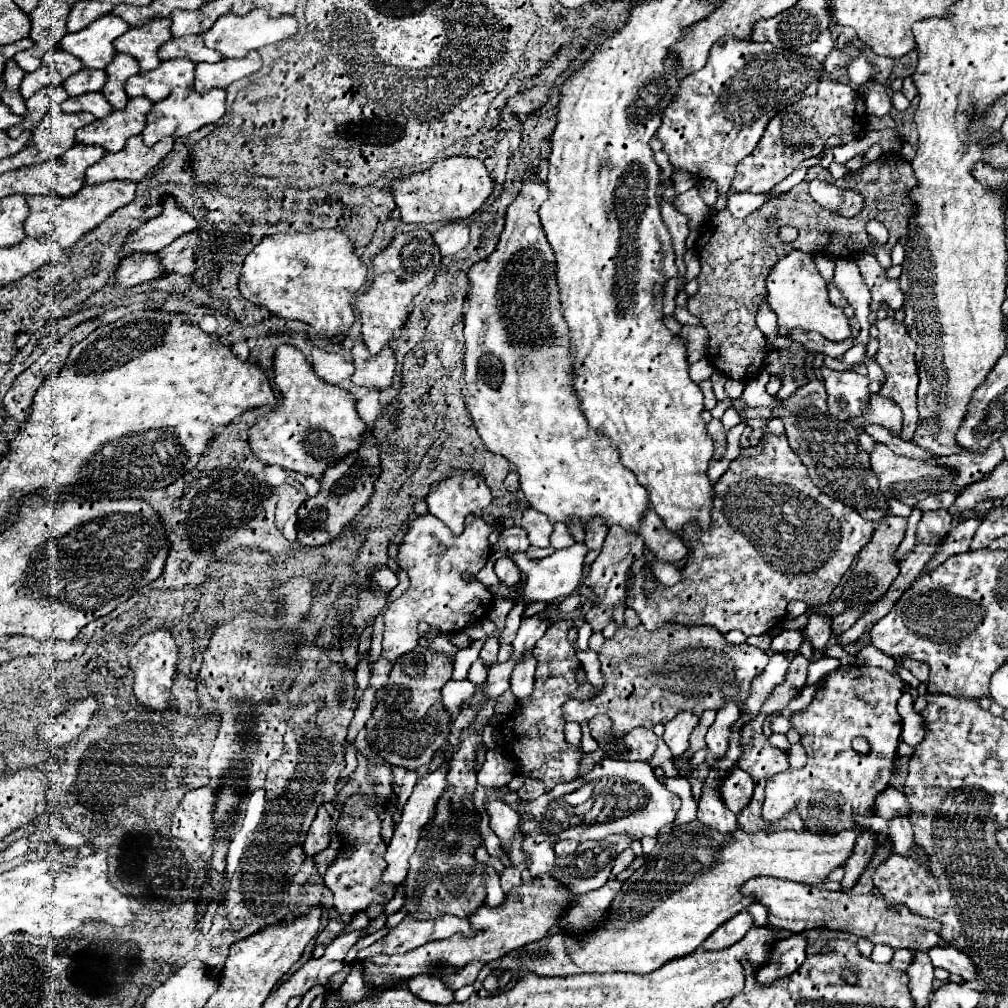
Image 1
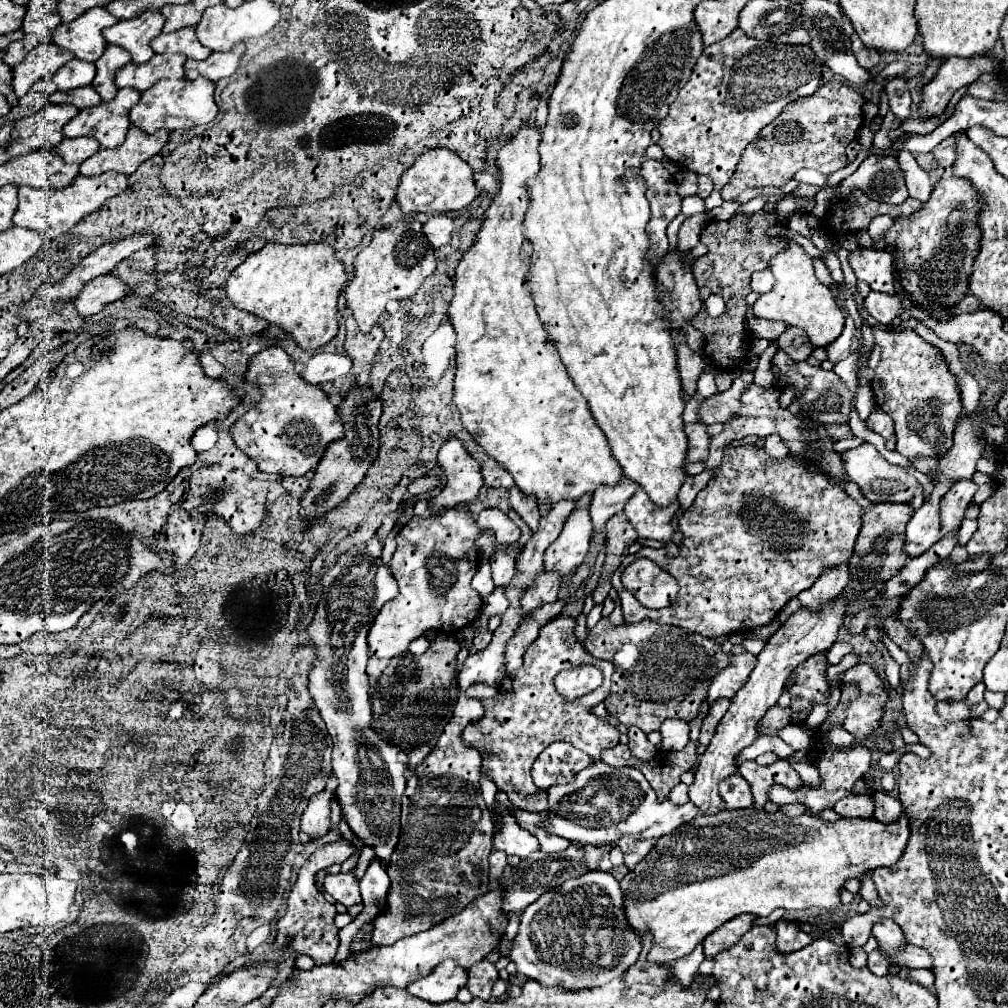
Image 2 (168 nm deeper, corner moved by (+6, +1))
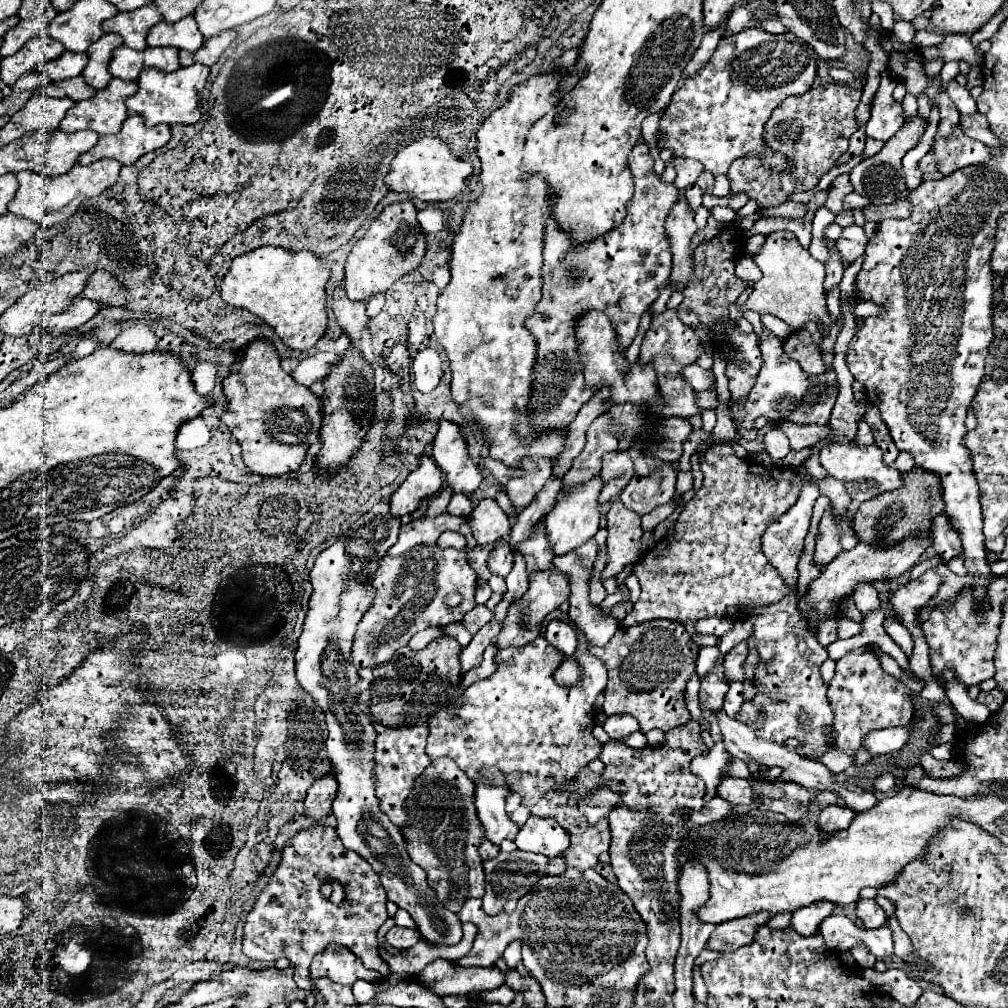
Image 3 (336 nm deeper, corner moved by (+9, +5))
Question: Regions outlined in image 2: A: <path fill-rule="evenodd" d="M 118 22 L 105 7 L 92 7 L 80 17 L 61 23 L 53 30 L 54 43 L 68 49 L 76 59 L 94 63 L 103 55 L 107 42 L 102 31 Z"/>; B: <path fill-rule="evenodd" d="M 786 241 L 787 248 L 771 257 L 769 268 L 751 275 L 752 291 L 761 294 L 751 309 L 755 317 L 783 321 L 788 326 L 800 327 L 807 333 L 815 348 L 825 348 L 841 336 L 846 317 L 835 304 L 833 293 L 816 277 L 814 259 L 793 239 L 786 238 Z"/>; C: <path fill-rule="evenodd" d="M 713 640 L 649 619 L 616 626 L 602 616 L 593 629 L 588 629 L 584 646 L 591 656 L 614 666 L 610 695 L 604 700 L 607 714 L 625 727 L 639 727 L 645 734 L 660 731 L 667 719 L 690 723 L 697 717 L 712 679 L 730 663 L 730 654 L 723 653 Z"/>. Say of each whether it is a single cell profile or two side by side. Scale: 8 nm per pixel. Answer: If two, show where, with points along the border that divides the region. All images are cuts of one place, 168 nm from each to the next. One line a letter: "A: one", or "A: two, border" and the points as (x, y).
A: one
B: two, border (768, 268), (773, 275), (774, 282), (767, 291), (761, 294)
C: one

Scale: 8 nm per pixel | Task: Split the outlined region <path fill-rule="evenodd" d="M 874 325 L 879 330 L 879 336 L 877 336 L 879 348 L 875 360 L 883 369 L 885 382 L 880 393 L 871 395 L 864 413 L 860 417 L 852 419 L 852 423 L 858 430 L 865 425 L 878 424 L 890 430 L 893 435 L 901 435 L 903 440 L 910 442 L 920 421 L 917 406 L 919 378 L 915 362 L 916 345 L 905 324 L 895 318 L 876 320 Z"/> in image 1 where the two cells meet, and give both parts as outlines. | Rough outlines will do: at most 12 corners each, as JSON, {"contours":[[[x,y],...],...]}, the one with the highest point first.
{"contours":[[[895,318],[876,320],[880,390],[902,411],[901,438],[920,421],[915,342]],[[872,394],[860,417],[852,419],[858,430],[878,424],[900,435],[902,411],[890,398]]]}

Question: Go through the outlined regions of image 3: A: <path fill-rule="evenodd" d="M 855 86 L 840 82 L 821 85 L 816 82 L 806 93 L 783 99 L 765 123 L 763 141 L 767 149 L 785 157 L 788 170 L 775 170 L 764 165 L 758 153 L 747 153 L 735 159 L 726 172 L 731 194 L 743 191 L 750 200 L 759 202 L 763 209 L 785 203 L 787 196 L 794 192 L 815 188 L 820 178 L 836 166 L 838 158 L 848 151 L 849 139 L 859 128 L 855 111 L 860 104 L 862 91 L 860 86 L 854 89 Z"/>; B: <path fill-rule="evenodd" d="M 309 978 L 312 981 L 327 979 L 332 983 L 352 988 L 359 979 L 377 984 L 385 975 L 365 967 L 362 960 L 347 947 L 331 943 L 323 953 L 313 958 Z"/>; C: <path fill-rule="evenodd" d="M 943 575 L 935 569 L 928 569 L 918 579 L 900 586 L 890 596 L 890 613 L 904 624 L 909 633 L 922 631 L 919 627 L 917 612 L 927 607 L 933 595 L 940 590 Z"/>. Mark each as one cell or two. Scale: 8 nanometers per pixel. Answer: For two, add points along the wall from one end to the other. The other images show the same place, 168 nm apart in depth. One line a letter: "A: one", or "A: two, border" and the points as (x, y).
A: one
B: one
C: one

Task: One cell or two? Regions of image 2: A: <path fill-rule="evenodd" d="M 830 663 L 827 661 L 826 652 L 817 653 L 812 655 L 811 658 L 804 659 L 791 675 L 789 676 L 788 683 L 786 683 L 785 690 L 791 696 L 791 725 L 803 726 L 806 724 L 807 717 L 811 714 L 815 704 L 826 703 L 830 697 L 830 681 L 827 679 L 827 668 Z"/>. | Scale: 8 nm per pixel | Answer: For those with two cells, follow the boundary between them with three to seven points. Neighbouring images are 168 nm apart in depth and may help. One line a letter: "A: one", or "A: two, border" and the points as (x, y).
A: one

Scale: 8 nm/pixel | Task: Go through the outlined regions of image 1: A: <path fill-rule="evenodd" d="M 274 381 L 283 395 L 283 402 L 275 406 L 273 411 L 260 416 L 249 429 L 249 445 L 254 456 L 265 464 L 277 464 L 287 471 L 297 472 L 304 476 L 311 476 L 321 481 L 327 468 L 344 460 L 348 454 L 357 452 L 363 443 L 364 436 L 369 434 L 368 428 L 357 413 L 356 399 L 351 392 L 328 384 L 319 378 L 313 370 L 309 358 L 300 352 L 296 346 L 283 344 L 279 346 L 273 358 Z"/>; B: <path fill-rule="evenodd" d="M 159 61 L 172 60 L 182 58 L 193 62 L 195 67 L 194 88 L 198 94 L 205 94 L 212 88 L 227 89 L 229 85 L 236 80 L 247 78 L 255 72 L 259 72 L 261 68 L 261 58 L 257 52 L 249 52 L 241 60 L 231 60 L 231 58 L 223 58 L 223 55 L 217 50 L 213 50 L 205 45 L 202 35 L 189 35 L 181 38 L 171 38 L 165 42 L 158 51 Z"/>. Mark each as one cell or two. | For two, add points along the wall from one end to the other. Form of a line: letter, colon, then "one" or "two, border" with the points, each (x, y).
A: one
B: two, border (222, 57), (218, 61), (199, 62), (196, 65)

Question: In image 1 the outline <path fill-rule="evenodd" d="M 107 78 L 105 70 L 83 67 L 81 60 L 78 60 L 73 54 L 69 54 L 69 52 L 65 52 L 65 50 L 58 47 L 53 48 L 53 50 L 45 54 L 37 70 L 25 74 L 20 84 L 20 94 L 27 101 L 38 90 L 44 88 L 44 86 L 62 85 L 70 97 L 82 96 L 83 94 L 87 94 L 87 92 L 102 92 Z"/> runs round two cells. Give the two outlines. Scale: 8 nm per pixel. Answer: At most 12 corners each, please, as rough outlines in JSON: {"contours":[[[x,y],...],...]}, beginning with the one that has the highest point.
{"contours":[[[62,48],[47,52],[26,73],[20,94],[27,101],[44,86],[62,85],[83,67]],[[84,67],[64,80],[70,97],[102,92],[105,70]]]}

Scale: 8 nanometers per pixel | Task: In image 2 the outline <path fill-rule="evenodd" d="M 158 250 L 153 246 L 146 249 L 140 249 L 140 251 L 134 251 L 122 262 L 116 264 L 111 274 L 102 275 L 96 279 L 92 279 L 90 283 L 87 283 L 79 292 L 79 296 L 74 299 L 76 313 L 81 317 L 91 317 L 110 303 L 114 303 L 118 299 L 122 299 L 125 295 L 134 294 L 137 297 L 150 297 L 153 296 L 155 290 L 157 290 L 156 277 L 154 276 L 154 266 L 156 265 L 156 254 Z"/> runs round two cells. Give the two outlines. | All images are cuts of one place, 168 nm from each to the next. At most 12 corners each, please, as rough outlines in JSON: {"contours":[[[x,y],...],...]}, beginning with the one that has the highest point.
{"contours":[[[158,250],[134,251],[111,274],[140,298],[157,290]],[[113,274],[92,279],[74,299],[91,317],[130,294]]]}

